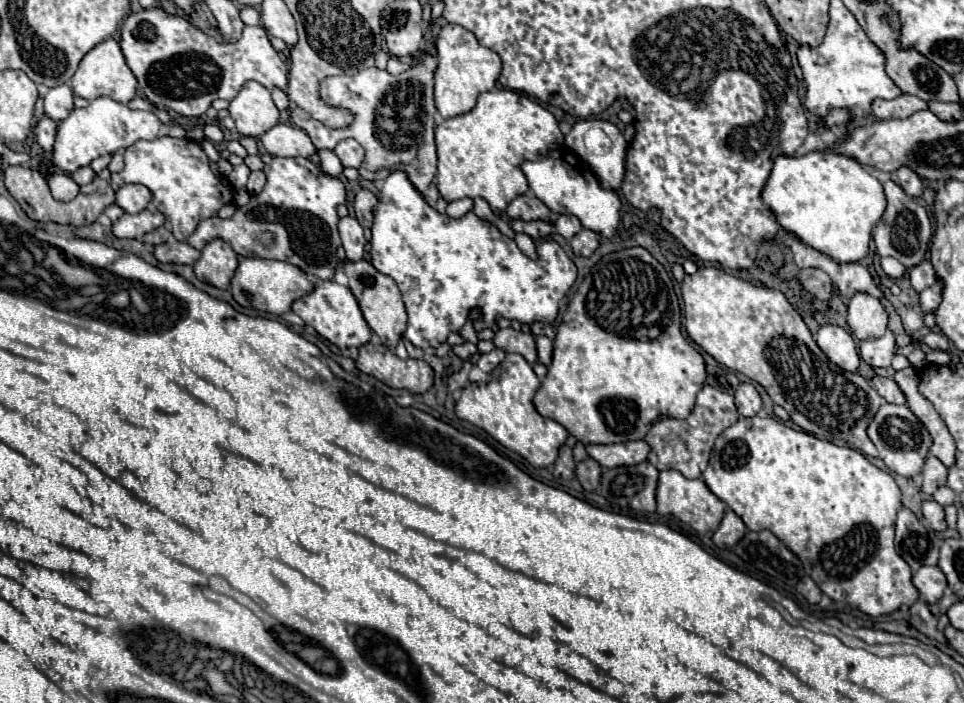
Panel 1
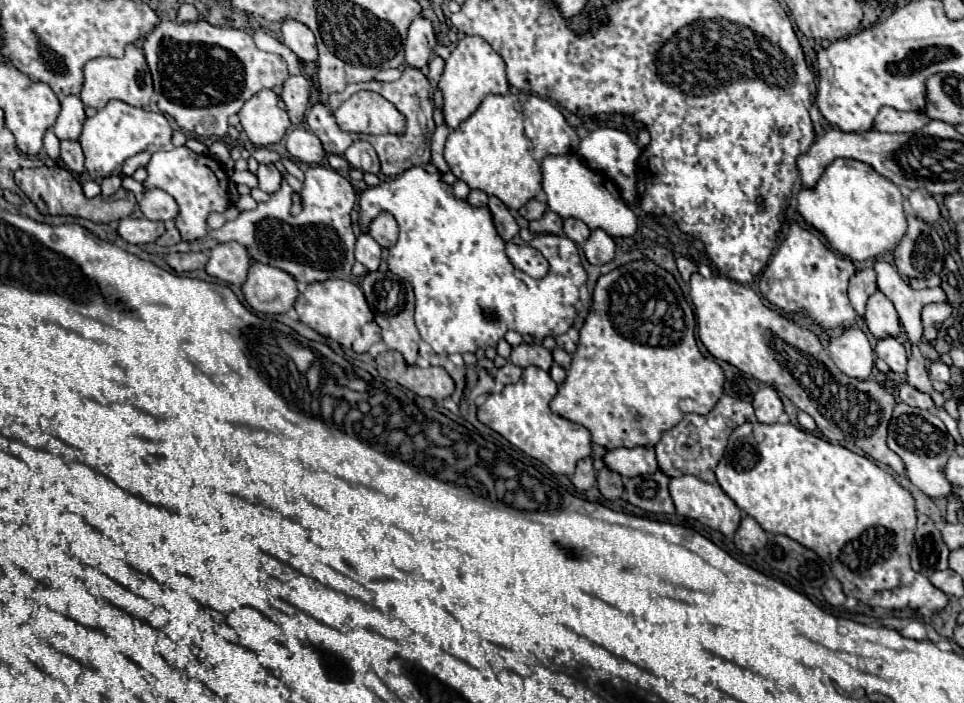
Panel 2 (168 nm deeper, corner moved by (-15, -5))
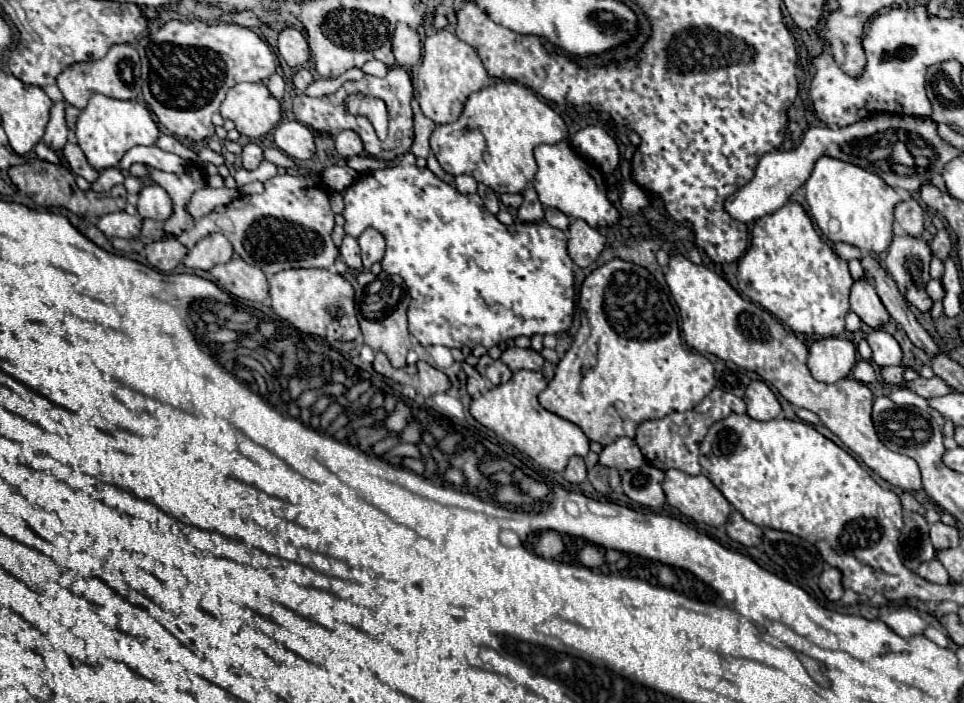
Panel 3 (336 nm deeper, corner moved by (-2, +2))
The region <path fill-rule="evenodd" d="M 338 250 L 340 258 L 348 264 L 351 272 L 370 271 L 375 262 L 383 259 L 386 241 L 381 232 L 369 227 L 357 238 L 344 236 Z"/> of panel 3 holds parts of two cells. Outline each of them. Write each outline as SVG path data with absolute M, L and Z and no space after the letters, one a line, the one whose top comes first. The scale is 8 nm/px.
M367 228L357 237L361 248L362 269L370 271L375 262L380 262L385 255L386 241L381 232L376 228Z
M344 236L343 243L338 248L340 251L340 258L348 264L351 272L355 273L362 271L361 248L357 238L353 236Z

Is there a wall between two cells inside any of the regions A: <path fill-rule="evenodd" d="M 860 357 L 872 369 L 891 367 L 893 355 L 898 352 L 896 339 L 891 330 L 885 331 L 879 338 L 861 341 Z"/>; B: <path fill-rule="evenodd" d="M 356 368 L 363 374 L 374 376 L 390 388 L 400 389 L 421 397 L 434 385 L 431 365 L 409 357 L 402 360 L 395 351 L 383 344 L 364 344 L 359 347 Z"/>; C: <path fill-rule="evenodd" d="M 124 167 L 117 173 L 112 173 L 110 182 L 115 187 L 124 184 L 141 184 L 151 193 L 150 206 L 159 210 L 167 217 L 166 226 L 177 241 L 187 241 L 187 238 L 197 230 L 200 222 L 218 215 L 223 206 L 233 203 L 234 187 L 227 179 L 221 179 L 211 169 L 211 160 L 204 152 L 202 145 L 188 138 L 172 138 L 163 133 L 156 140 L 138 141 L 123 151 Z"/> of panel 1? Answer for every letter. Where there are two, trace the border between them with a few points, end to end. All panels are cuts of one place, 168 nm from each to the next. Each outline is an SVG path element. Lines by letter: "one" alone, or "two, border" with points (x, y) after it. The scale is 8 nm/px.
A: one
B: one
C: one

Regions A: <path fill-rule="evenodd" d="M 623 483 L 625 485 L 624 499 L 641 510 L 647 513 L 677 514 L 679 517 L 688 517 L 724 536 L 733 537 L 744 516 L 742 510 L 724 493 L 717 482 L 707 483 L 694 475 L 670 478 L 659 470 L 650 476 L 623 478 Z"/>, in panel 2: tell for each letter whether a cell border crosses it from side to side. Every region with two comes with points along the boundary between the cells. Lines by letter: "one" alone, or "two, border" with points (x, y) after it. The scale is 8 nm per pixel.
A: two, border (671, 478), (668, 483), (668, 492), (673, 502), (675, 513)

